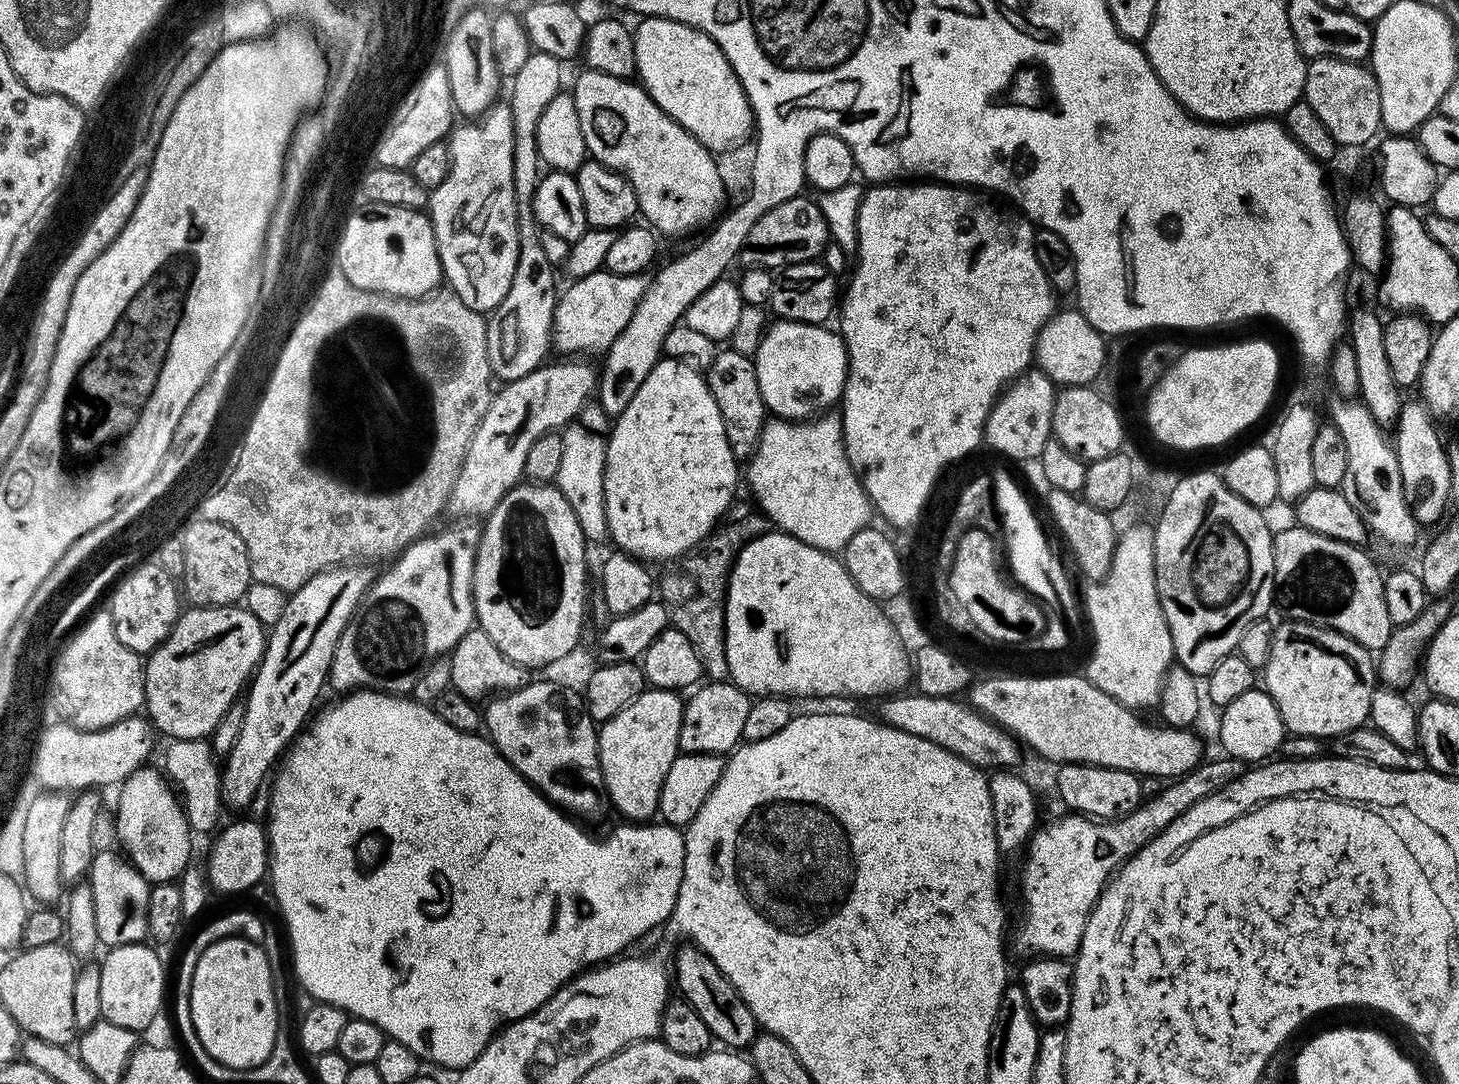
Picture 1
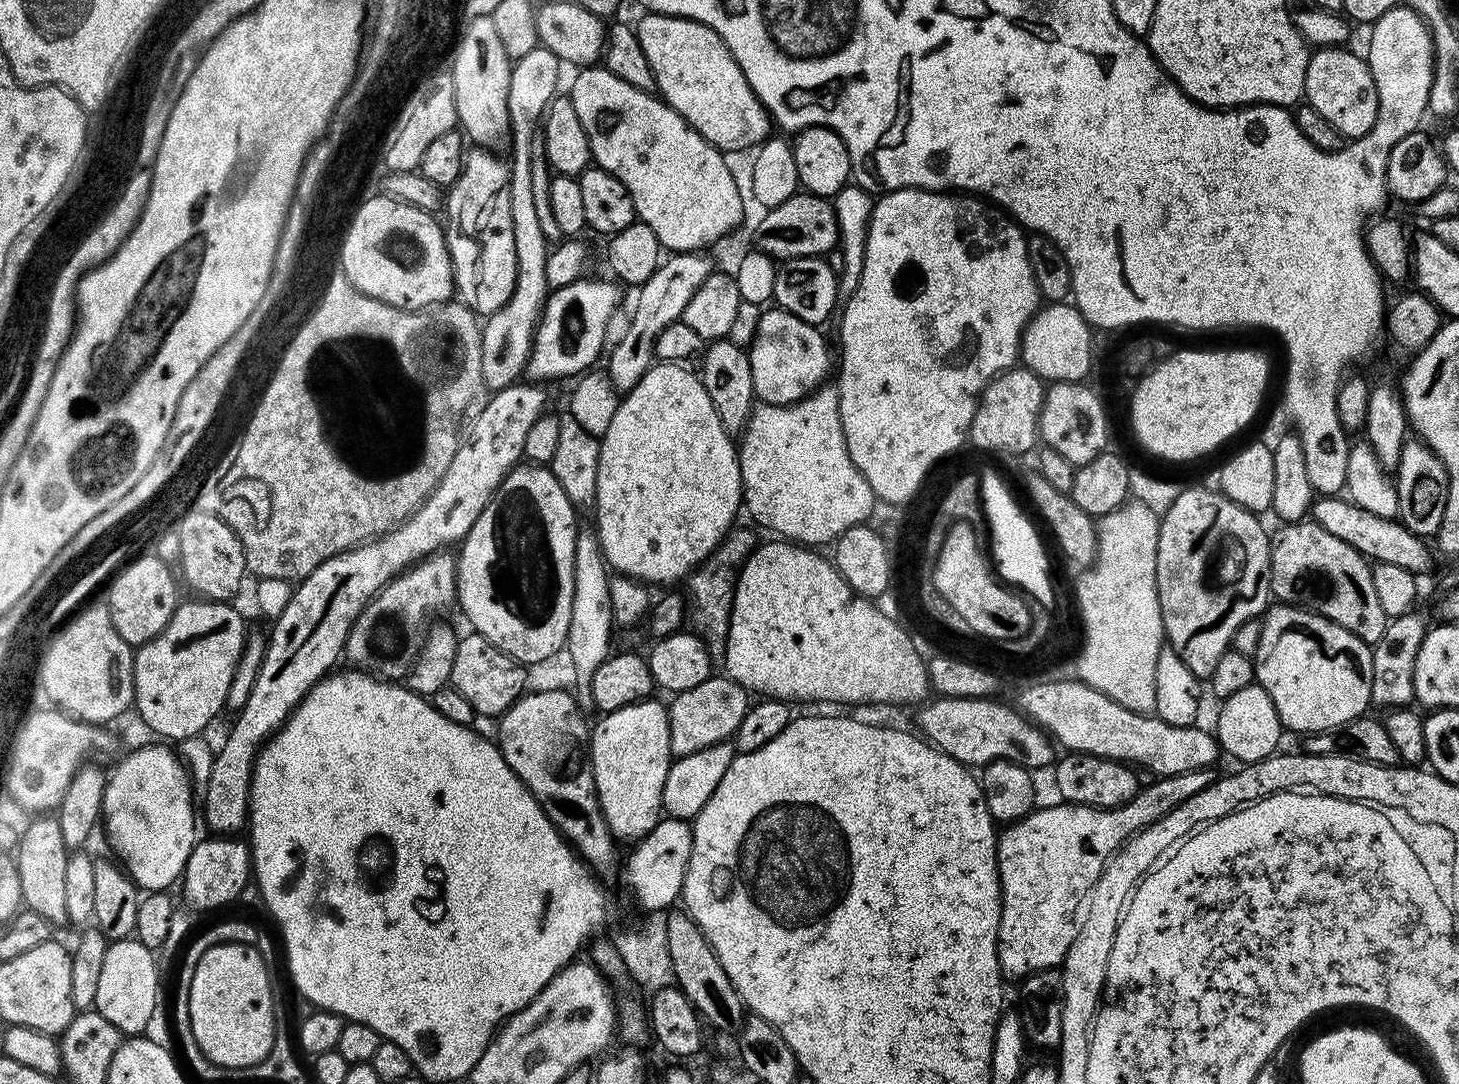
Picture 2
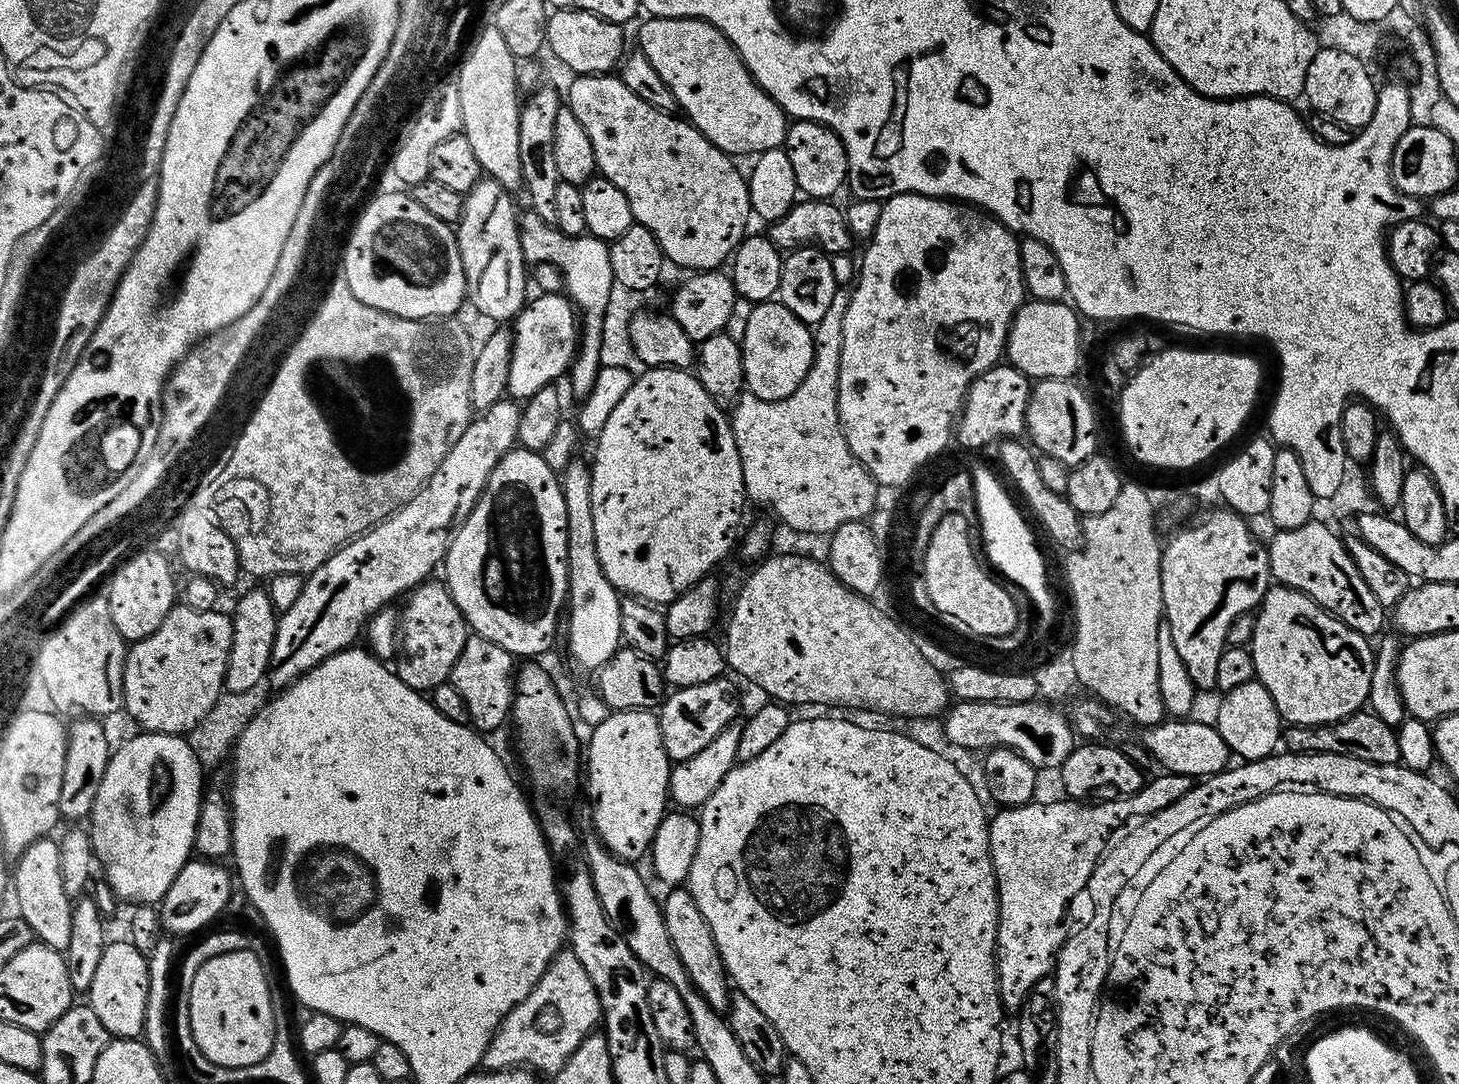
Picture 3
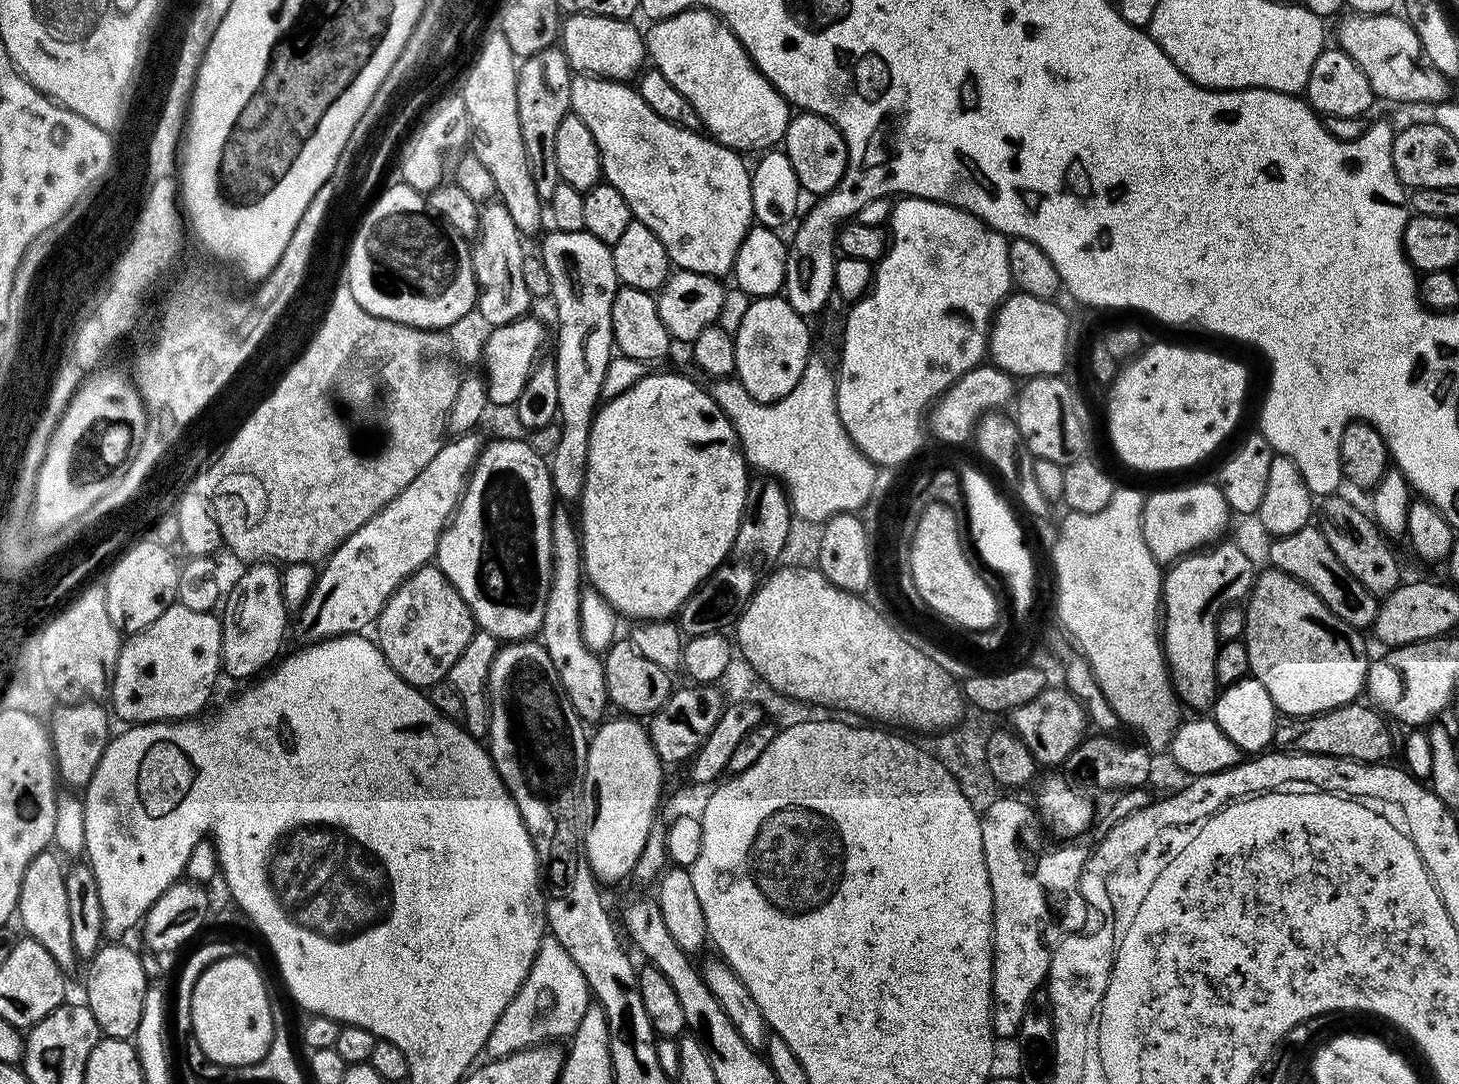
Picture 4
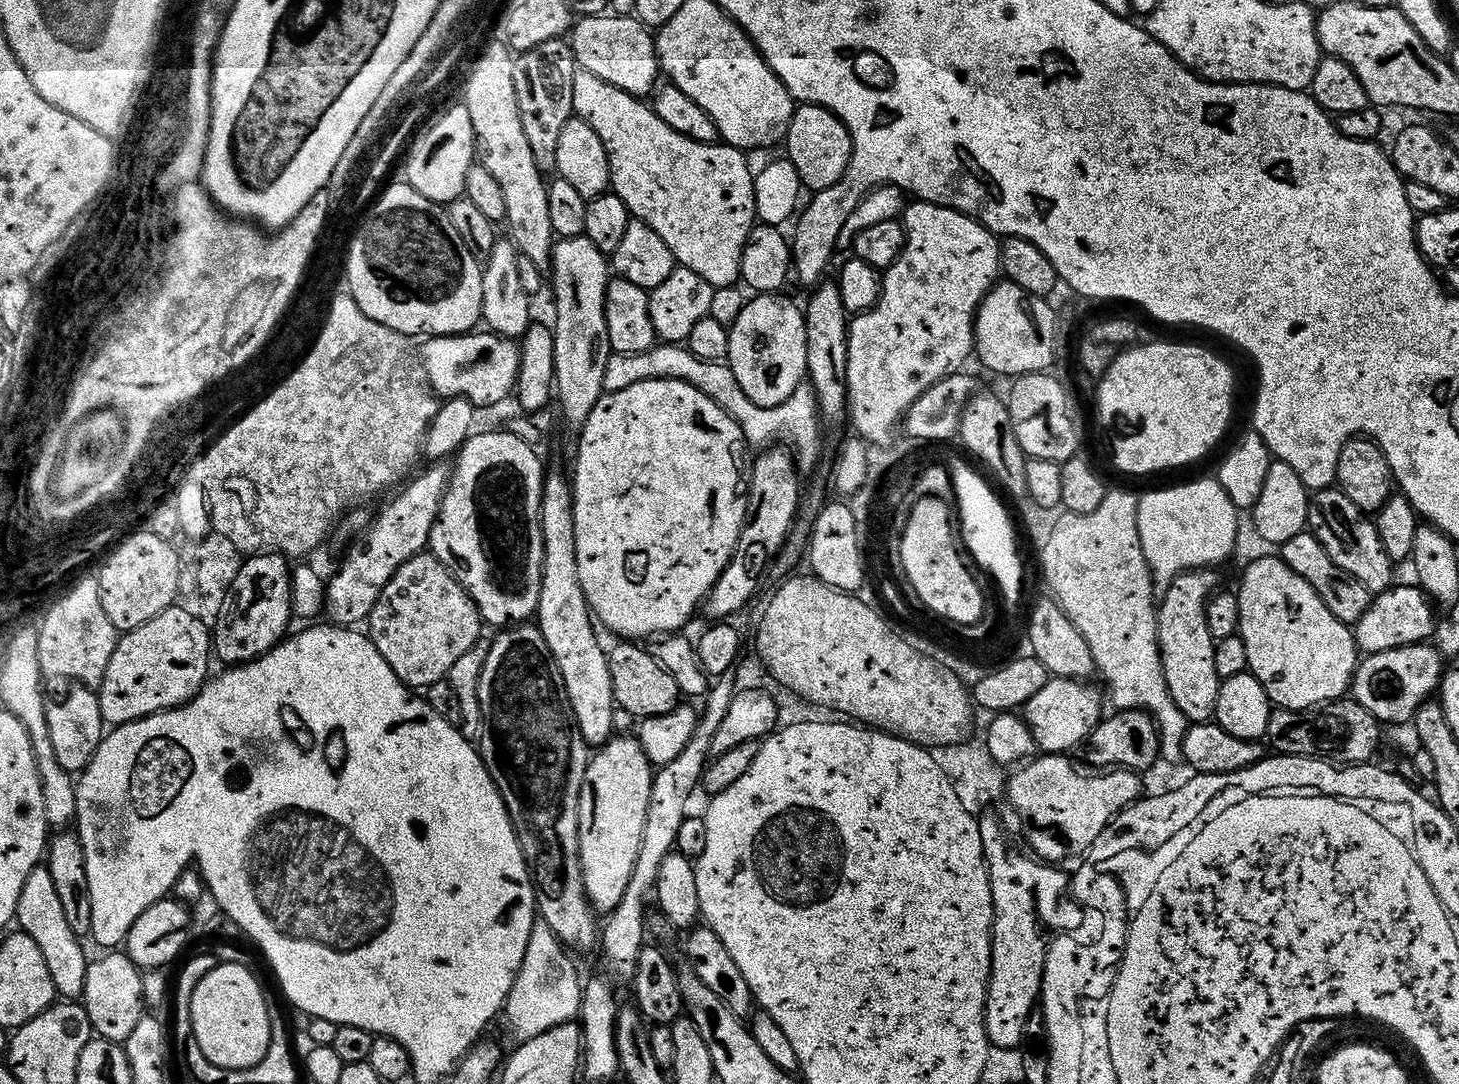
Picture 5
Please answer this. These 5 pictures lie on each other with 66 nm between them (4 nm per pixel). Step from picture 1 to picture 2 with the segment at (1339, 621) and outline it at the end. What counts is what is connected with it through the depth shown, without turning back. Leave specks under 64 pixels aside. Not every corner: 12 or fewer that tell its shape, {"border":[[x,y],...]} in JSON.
{"border":[[1315,520],[1271,537],[1271,595],[1373,646],[1372,564]]}

